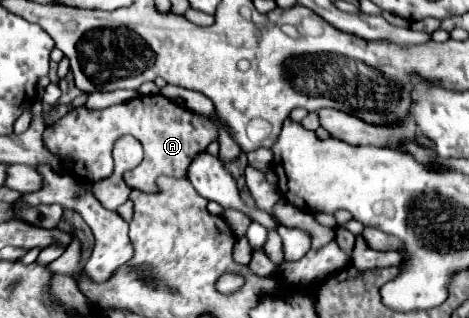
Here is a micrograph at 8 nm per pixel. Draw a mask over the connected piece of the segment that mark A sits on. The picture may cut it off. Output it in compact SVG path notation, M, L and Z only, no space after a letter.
M154 94L154 96L136 96L134 100L108 106L104 110L88 110L86 106L76 106L60 120L56 120L52 126L46 126L44 144L48 146L50 152L60 156L64 154L76 160L74 166L76 178L84 182L98 182L114 172L112 148L116 140L122 138L124 134L134 136L144 146L144 160L136 166L136 170L130 170L124 176L130 188L138 188L142 192L156 192L158 176L172 176L172 178L186 176L190 160L218 138L214 122L186 108L176 106L170 98L162 94Z

